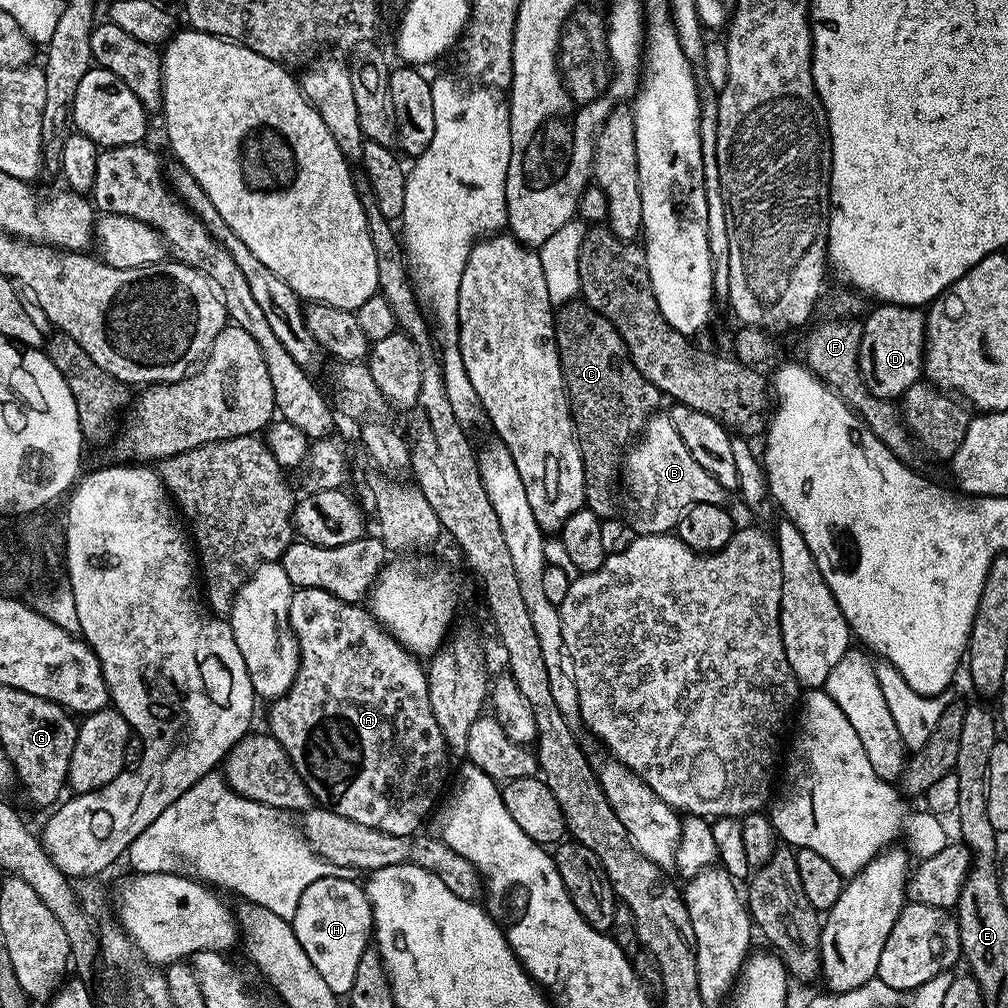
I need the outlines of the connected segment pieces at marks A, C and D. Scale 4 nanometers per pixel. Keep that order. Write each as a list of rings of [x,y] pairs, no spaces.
[[[295,589],[292,594],[288,621],[292,627],[292,633],[296,635],[296,641],[300,644],[300,669],[288,693],[278,700],[271,701],[269,708],[272,709],[268,712],[267,731],[279,742],[282,750],[286,750],[290,762],[294,762],[294,770],[298,770],[298,778],[302,778],[302,782],[306,782],[306,790],[310,790],[313,801],[317,805],[327,806],[342,818],[352,819],[354,822],[361,823],[362,826],[377,828],[378,831],[384,831],[386,834],[408,838],[419,833],[421,831],[420,823],[428,815],[428,819],[433,815],[450,780],[450,772],[448,776],[450,755],[447,744],[443,740],[442,731],[434,720],[434,714],[431,713],[430,690],[428,689],[428,674],[425,665],[407,648],[402,647],[384,629],[384,625],[376,621],[375,616],[367,607],[360,604],[348,604],[342,598],[334,598],[334,594],[330,594],[326,590]]]
[[[571,302],[555,318],[556,349],[582,454],[584,502],[588,510],[607,518],[616,508],[616,484],[618,488],[626,449],[645,431],[649,418],[659,409],[662,393],[634,366],[618,330],[598,310]]]
[[[880,304],[870,312],[862,320],[864,337],[860,343],[858,366],[866,386],[870,386],[870,394],[895,401],[921,379],[926,316],[920,308],[907,308],[901,304]]]

